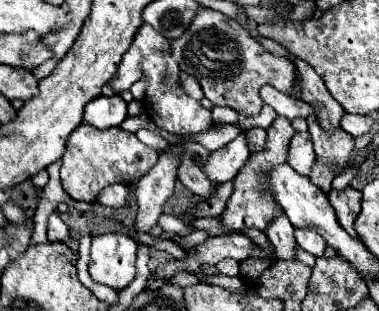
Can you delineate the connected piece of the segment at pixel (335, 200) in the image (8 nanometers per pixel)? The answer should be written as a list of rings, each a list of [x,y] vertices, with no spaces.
[[[348,187],[344,191],[336,191],[332,189],[328,193],[328,199],[330,199],[330,205],[334,207],[336,211],[336,217],[338,217],[338,223],[352,235],[352,237],[358,237],[356,231],[354,231],[354,219],[358,217],[360,213],[360,201],[362,201],[362,193]]]

